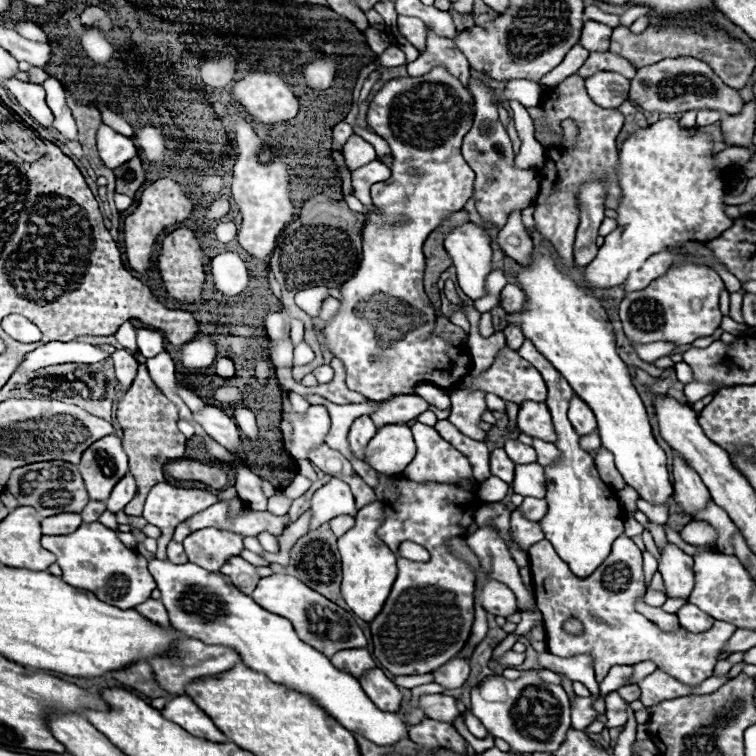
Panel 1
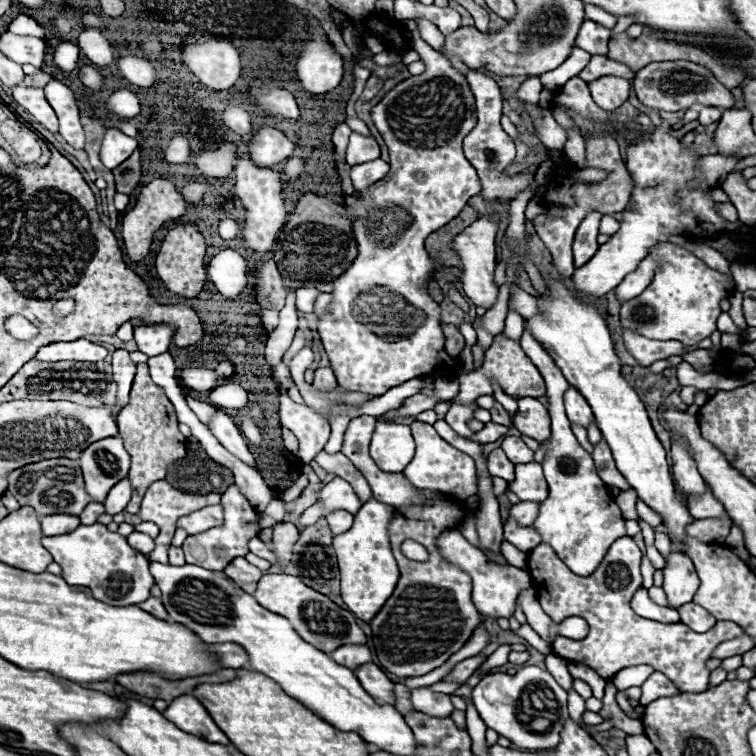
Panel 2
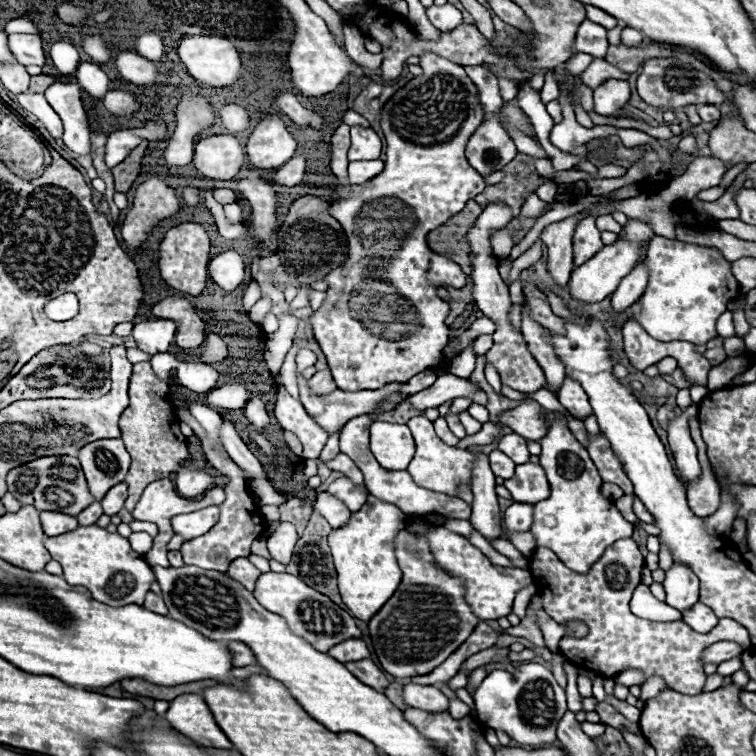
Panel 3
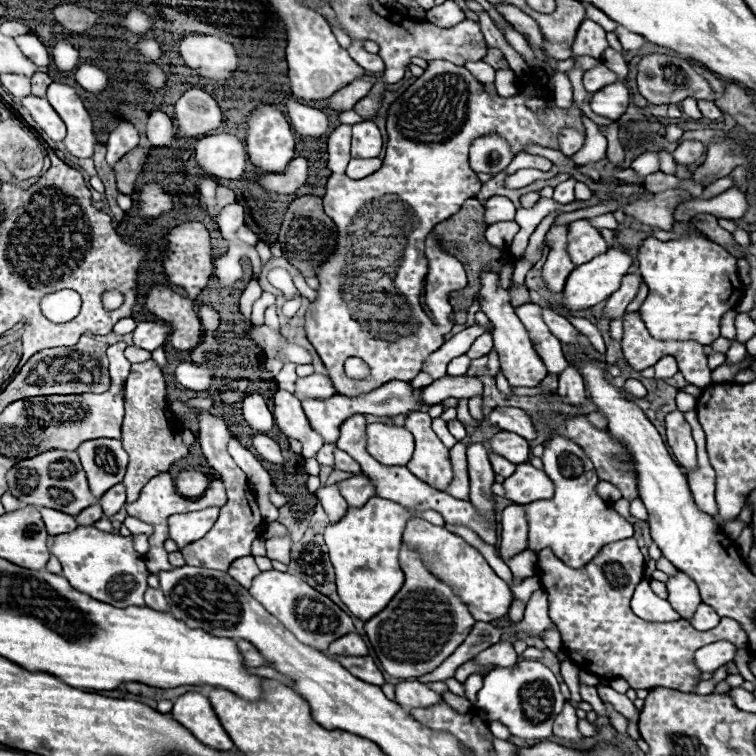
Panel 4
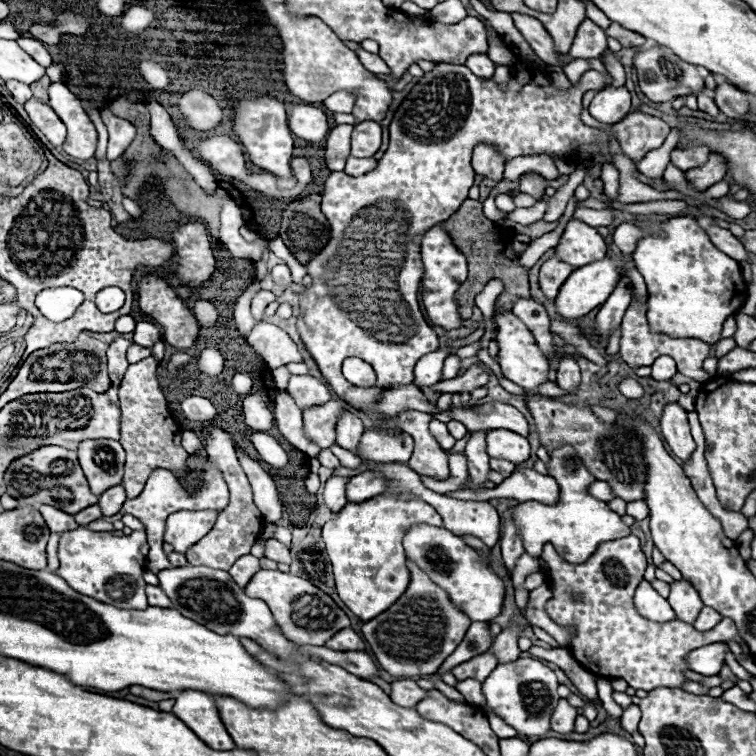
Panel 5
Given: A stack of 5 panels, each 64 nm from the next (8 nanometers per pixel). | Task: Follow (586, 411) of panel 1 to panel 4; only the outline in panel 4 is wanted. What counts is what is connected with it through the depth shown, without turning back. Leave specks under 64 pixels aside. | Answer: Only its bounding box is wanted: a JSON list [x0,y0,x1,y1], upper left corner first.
[558,364,584,404]

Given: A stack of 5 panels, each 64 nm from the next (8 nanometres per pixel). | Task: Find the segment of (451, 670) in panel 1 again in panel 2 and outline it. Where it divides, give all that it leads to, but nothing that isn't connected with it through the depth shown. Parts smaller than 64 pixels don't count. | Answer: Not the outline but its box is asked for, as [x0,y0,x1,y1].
[444,654,486,682]

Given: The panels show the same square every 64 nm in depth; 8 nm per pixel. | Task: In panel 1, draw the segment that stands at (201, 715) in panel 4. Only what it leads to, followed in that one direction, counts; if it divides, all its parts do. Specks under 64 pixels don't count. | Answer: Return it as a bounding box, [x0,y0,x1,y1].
[162,696,228,742]

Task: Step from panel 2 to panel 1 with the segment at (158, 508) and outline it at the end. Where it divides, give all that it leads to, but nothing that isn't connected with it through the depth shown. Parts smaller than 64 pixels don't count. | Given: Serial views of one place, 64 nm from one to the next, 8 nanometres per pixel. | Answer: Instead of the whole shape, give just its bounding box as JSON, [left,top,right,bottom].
[142,482,218,558]

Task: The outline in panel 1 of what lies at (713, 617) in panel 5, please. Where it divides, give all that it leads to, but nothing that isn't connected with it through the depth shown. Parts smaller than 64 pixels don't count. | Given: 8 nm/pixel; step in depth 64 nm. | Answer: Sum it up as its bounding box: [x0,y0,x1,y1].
[678,604,714,632]

